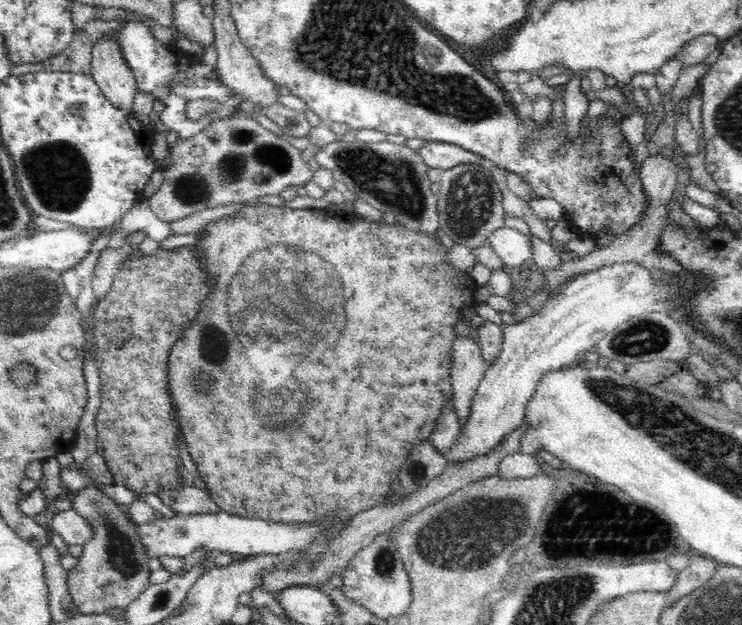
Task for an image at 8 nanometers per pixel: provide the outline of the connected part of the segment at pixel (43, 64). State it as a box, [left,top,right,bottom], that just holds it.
[10,29,94,76]

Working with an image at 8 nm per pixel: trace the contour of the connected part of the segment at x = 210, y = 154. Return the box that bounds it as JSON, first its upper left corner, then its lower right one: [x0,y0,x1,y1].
[148,117,313,223]

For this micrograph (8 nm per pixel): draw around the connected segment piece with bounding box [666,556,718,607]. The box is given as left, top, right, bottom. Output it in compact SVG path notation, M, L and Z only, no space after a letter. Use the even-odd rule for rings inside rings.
M694 556L690 560L690 566L678 572L675 586L666 598L666 605L669 607L680 602L684 596L690 596L696 588L704 586L712 578L716 568L718 568L716 560Z

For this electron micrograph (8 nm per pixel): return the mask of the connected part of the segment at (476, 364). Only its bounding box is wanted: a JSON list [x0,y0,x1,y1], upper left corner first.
[450,335,489,431]

